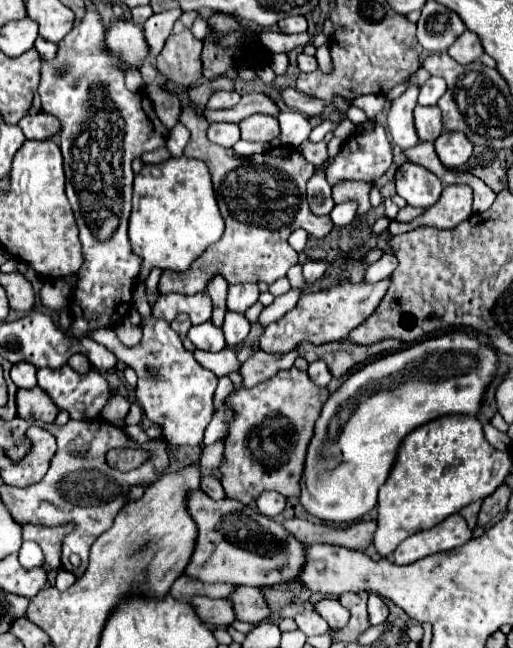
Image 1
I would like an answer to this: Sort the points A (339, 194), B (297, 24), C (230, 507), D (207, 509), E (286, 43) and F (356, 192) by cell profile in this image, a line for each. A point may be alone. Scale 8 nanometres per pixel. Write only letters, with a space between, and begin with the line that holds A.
A F
B
C D
E

